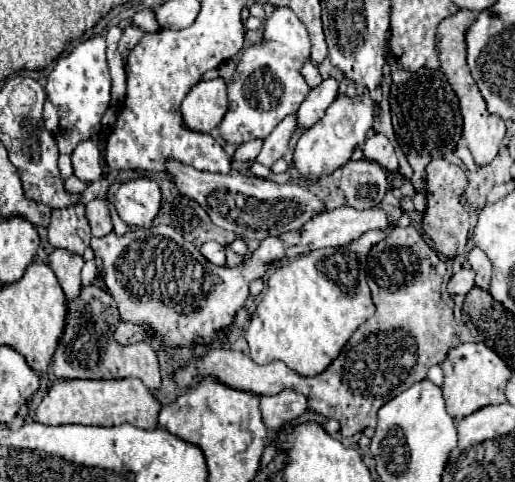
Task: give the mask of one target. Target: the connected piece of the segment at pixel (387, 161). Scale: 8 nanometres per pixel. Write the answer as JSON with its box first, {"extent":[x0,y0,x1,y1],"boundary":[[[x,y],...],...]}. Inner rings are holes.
{"extent":[363,133,399,171],"boundary":[[[381,133],[371,135],[363,145],[363,153],[365,153],[365,159],[379,163],[383,169],[399,171],[395,149],[393,149],[391,141],[385,135],[381,135]]]}

